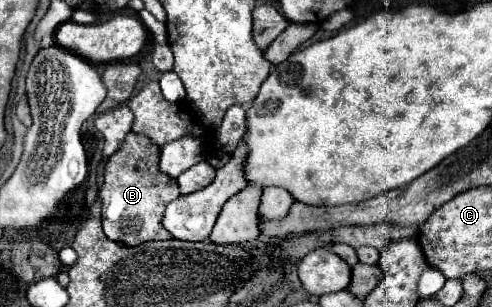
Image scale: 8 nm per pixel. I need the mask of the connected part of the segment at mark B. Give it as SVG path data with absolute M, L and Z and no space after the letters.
M131 131L123 147L109 157L99 199L103 201L103 231L111 241L133 247L145 241L171 239L169 231L161 227L161 217L167 203L179 197L179 185L177 179L159 171L159 151L149 137Z

